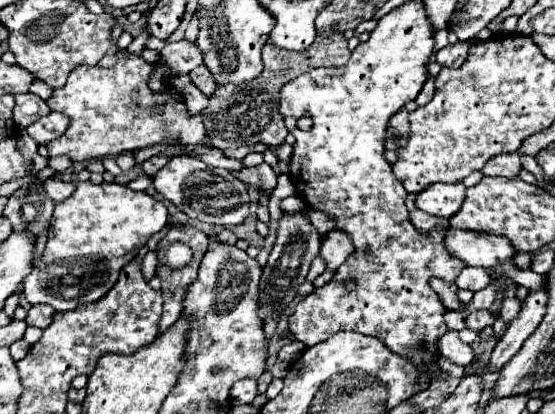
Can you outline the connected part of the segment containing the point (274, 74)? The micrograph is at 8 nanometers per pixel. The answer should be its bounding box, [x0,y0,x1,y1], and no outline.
[203,31,351,149]

